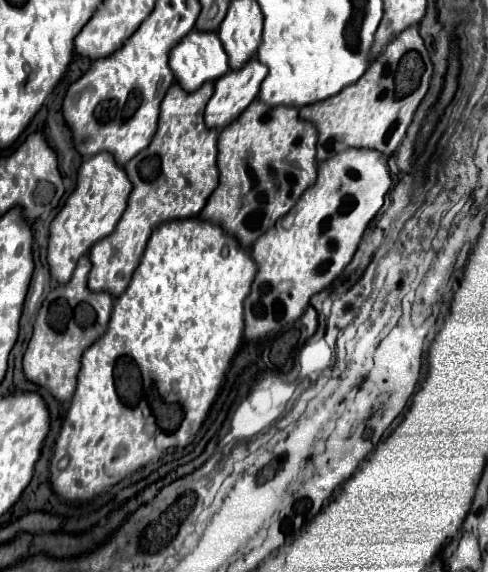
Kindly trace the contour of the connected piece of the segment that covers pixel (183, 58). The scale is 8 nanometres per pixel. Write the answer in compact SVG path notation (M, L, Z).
M191 30L169 54L169 66L177 78L177 82L187 90L193 92L205 82L215 82L223 74L229 72L229 56L219 40L217 32L199 32Z

